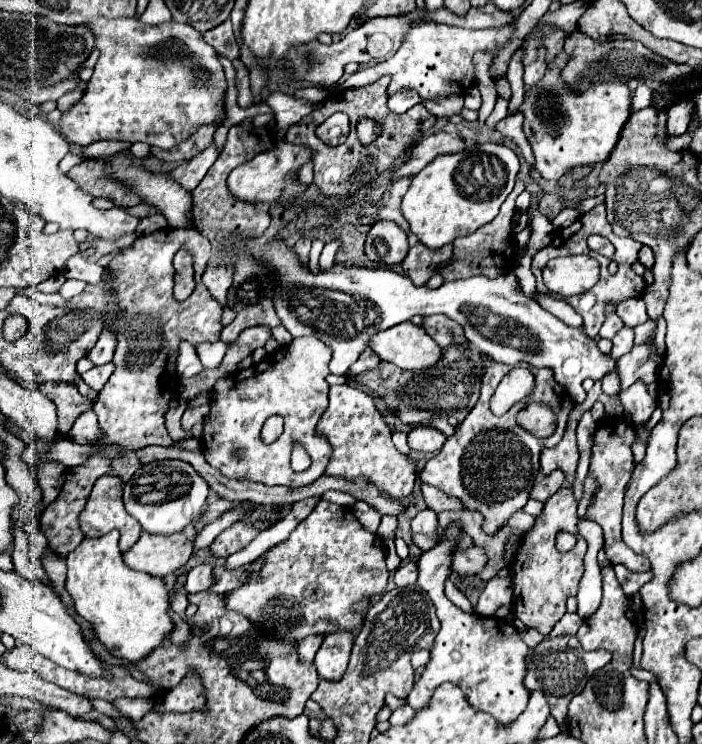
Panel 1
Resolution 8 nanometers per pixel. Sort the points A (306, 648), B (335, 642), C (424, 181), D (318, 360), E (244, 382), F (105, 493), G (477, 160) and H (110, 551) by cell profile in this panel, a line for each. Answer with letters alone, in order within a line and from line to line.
A
B
C G
D E
F
H

